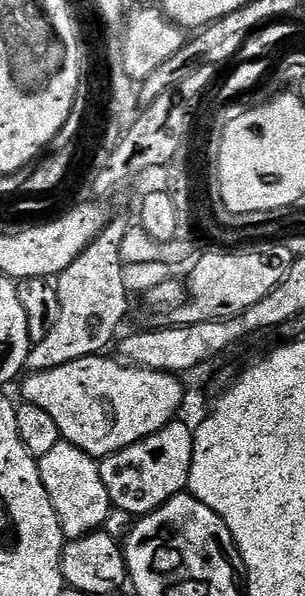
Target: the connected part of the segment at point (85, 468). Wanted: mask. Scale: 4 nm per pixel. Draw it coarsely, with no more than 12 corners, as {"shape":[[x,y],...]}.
{"shape":[[62,442],[39,457],[66,541],[106,527],[100,463]]}

